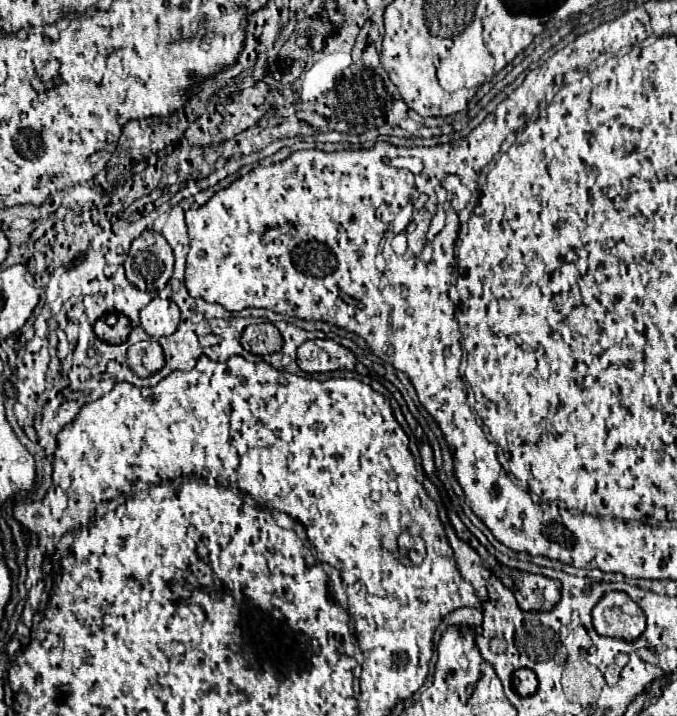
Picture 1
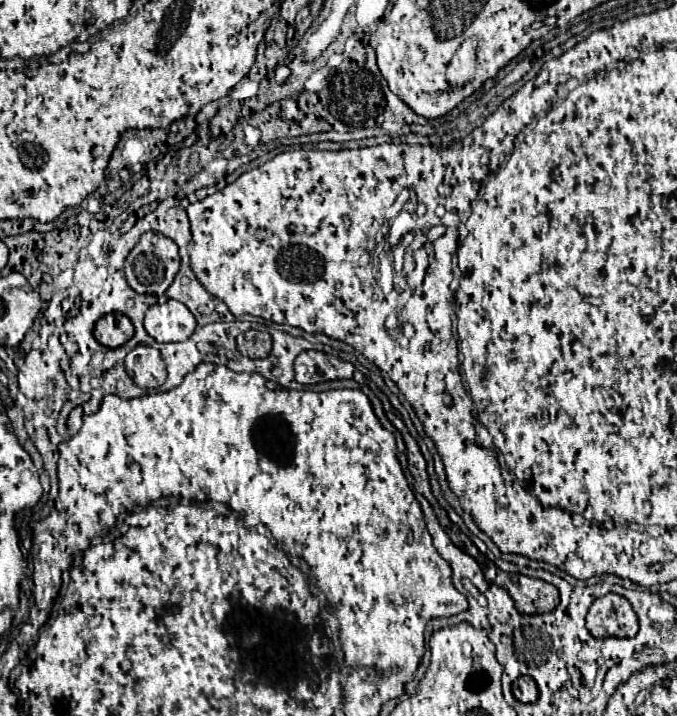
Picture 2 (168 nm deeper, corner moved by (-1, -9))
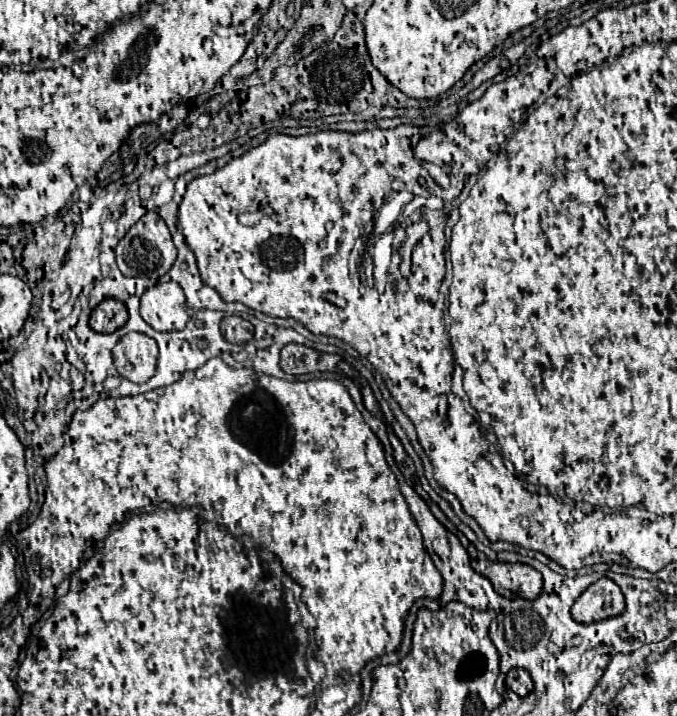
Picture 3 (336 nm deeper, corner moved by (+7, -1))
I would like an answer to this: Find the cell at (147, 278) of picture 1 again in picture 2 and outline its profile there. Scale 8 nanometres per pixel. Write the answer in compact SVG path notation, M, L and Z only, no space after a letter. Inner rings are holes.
M151 230L151 232L145 232L139 238L139 242L135 244L135 248L129 252L129 256L125 260L125 276L127 276L129 286L135 292L161 296L171 286L175 274L179 272L179 266L181 266L181 258L179 258L177 244L171 238Z

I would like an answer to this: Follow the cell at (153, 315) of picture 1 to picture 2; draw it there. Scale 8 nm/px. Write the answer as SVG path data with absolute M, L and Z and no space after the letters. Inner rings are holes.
M177 300L155 304L145 314L145 330L157 342L185 342L195 332L195 328L195 316L185 304Z

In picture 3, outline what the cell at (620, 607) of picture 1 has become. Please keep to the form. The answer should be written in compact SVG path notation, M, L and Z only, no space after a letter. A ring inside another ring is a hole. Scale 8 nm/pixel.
M601 578L593 582L571 608L575 622L583 622L583 624L615 618L621 616L623 612L625 612L625 598L619 586L609 578Z

